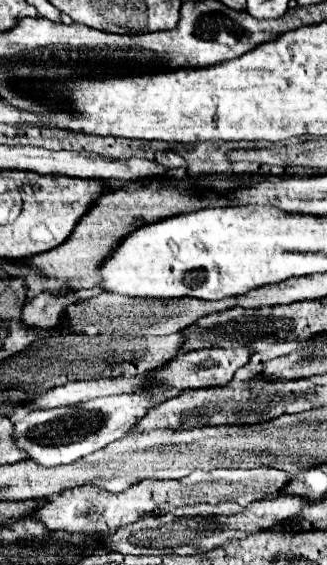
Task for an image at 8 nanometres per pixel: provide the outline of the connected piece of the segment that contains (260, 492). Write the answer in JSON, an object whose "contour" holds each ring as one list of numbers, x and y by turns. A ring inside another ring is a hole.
{"contour":[[258,467,253,469,215,469,209,473,203,471,195,471,185,479,179,481,141,481,131,485,127,491,123,493,109,493,105,489,99,487,77,487,77,489,69,489,59,493,55,499,47,501,45,507,37,509,33,513,33,519,39,519,47,525,49,531,67,531,67,533,113,533,117,527,123,527,127,523,133,523,137,519,141,519,143,515,159,515,171,509,171,505,175,507,183,507,183,505,199,505,199,503,209,503,209,505,217,505,223,501,235,501,239,505,247,505,253,503,257,499,263,499,267,495,277,495,287,483,291,481,289,475,285,475,283,471,277,471,271,467]]}

